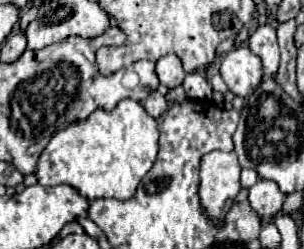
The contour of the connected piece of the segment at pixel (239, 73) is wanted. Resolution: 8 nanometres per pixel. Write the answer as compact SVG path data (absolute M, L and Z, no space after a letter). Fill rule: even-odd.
M241 45L223 57L221 77L231 93L239 97L249 97L249 93L253 93L261 83L263 63L249 47Z

